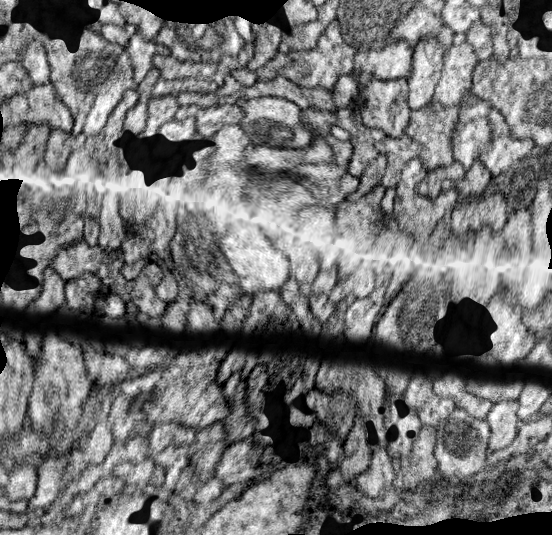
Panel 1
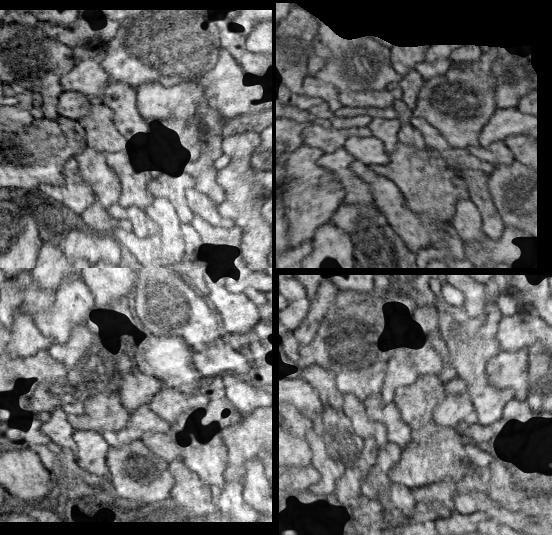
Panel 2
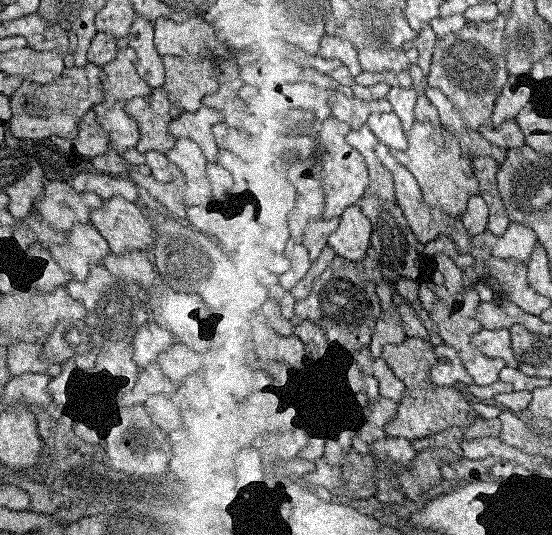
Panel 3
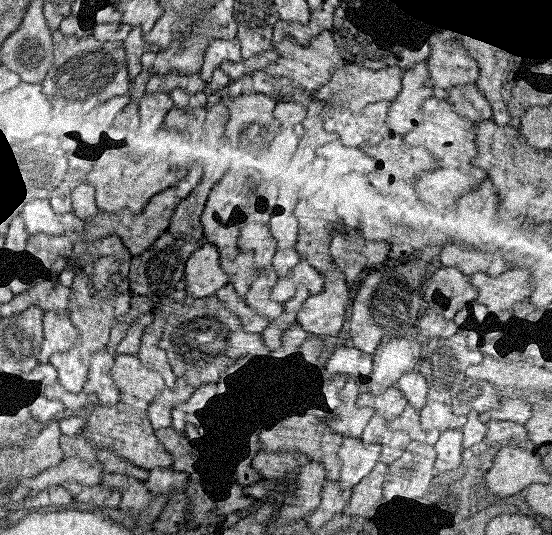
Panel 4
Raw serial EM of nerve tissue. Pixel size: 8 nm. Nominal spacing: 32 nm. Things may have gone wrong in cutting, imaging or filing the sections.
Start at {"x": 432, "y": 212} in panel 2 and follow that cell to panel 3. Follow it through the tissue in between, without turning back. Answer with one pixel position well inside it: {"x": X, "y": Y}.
{"x": 442, "y": 171}

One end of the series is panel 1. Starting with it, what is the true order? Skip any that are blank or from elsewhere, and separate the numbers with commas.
1, 2, 3, 4

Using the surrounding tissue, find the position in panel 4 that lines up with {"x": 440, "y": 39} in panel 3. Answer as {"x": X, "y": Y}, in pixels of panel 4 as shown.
{"x": 117, "y": 48}

